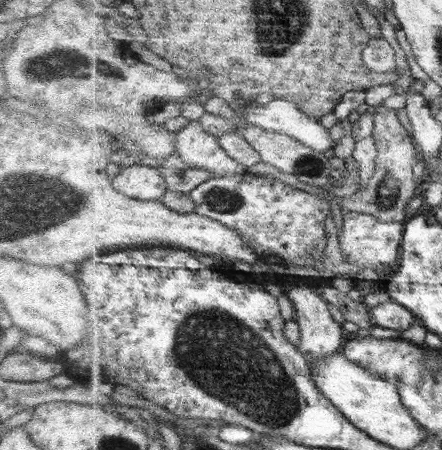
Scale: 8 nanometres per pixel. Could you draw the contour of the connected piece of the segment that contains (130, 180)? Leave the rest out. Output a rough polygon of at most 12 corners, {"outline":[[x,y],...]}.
{"outline":[[124,166],[113,185],[125,196],[160,201],[166,179],[156,167]]}

